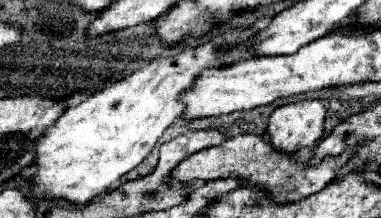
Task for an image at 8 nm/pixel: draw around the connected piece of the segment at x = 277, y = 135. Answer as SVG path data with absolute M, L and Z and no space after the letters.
M301 100L275 108L269 118L269 138L273 148L281 152L297 152L313 146L323 134L327 108L321 100Z

